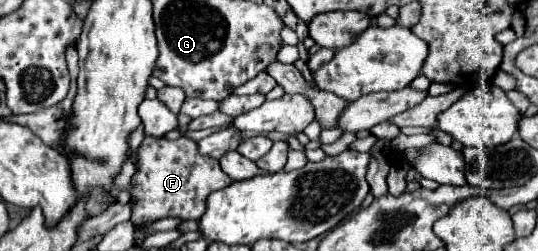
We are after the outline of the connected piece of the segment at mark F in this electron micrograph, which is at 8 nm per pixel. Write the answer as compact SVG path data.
M145 135L141 147L137 149L137 171L131 177L131 223L141 225L149 221L157 221L163 217L179 217L179 219L201 219L207 207L207 197L223 187L229 187L231 179L221 171L217 159L205 159L201 151L197 151L197 141L189 137L179 137L177 141L169 141L165 137Z

